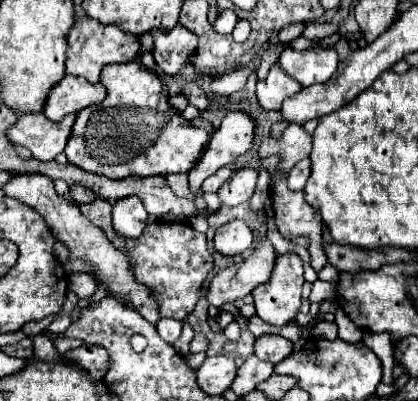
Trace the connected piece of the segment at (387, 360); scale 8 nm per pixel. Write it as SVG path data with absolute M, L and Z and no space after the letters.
M365 332L362 337L362 342L371 349L381 361L383 370L381 382L394 384L393 368L395 366L395 359L390 334L388 332L382 334Z

